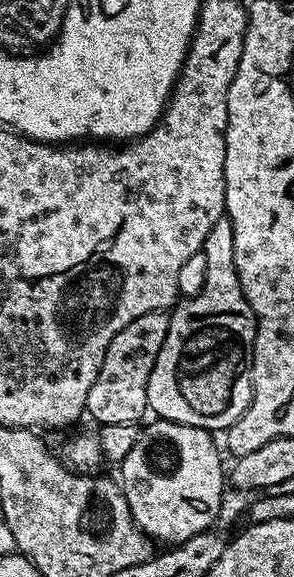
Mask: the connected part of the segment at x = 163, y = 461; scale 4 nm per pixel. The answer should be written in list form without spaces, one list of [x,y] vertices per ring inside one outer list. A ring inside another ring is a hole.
[[[150,421],[141,428],[138,443],[130,447],[130,455],[119,462],[118,481],[140,530],[153,542],[161,541],[164,544],[161,546],[175,547],[215,526],[212,524],[224,501],[226,465],[224,469],[209,430],[173,421]]]

